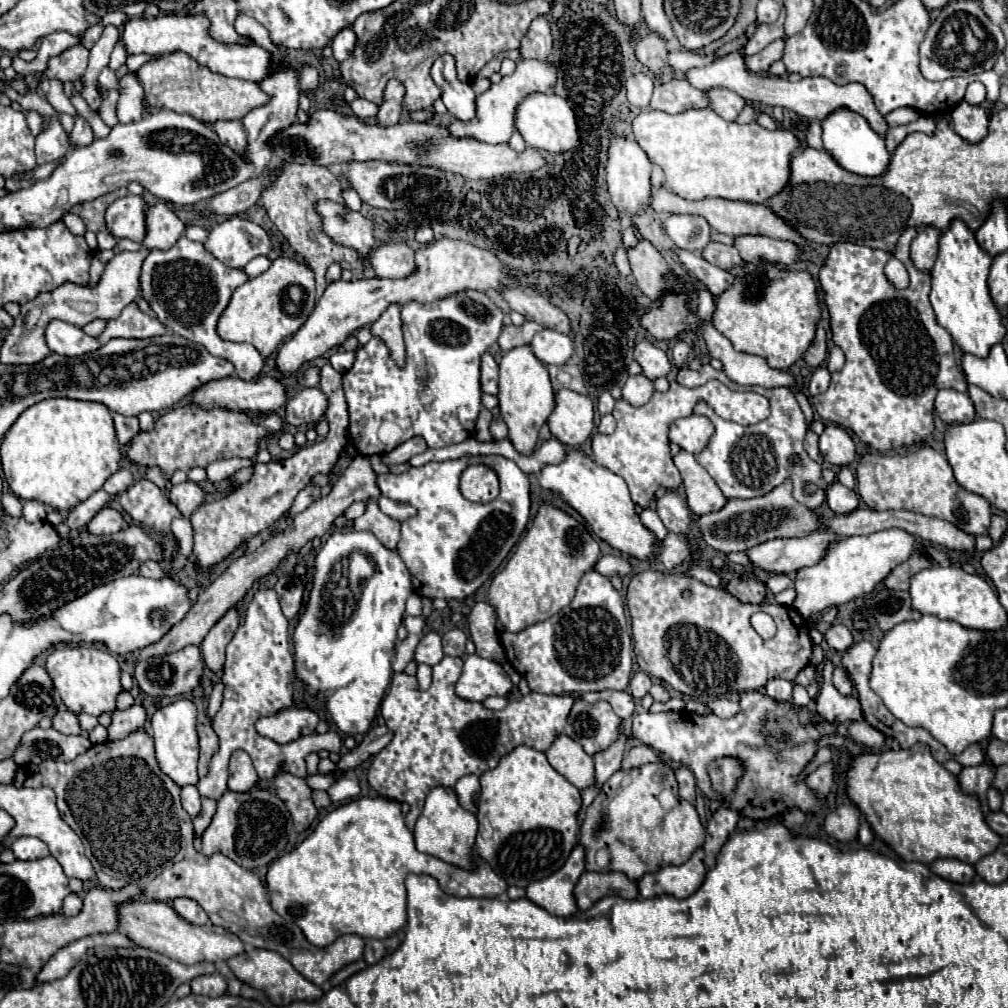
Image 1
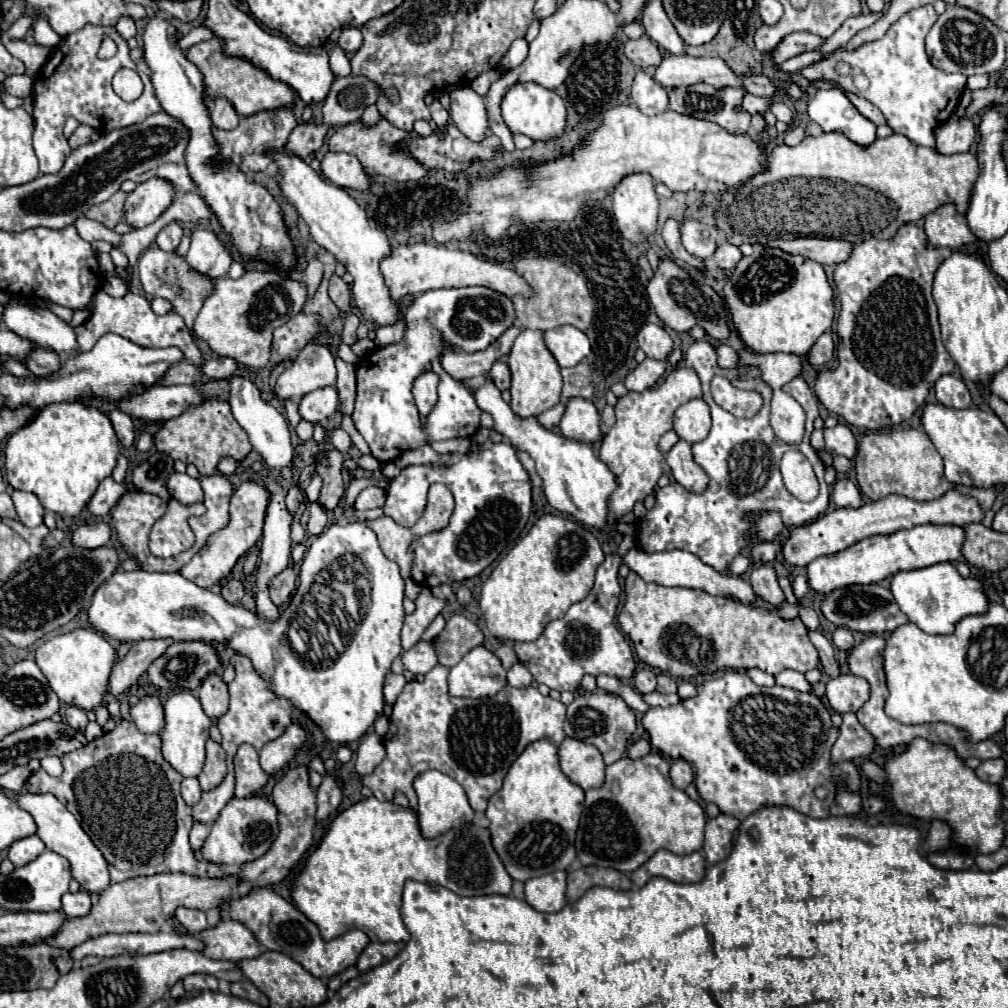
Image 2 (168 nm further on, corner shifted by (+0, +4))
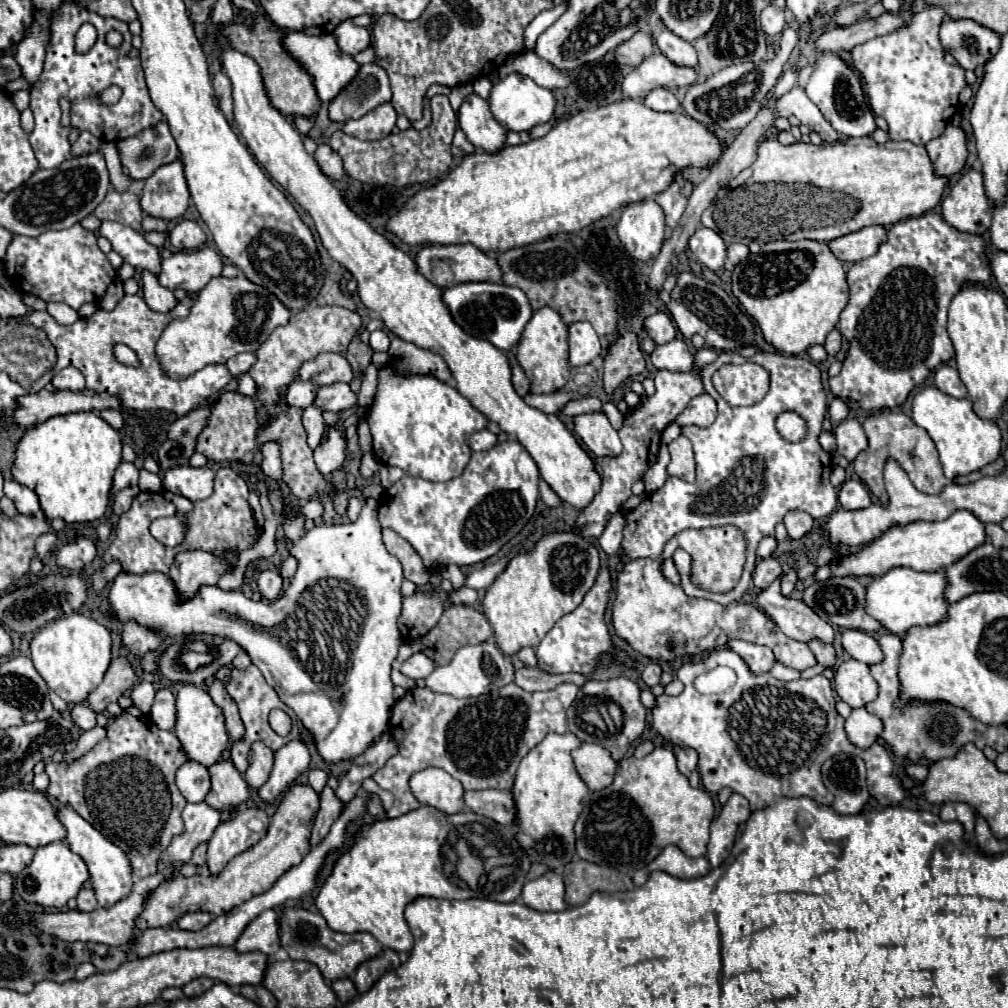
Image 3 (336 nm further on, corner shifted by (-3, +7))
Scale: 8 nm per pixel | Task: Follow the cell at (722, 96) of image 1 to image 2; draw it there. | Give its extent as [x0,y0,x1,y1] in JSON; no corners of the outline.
[745,95,771,115]

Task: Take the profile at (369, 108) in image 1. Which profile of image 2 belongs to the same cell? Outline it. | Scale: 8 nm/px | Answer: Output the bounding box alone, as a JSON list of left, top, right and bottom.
[359,105,381,127]

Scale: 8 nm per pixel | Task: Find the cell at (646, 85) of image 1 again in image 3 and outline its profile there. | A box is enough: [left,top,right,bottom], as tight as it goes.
[644,88,680,112]

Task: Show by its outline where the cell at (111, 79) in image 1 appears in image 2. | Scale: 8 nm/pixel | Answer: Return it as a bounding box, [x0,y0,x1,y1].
[33,25,161,173]

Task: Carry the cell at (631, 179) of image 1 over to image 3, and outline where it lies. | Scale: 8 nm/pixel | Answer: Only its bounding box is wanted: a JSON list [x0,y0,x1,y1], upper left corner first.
[618,200,664,260]

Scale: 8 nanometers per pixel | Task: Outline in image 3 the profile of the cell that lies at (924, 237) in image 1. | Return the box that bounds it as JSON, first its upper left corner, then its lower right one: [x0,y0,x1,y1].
[942,168,992,234]

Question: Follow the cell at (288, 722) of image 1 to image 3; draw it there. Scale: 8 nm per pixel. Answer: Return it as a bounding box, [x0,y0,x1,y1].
[260,740,310,802]

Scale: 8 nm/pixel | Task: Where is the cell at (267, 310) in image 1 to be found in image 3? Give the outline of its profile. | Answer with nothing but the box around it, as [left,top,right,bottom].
[156,274,292,378]

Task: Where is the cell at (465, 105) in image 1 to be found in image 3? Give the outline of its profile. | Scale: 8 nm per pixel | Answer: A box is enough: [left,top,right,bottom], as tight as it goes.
[458,92,506,152]

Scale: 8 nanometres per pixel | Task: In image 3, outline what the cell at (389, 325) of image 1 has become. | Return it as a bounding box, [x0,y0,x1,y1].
[414,244,502,288]

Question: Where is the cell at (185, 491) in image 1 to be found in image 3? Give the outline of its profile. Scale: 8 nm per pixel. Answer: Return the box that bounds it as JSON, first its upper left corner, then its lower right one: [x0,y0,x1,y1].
[164,466,214,502]

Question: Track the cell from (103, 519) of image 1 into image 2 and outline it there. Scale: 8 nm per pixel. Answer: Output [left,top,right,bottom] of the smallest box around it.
[73,521,111,549]

